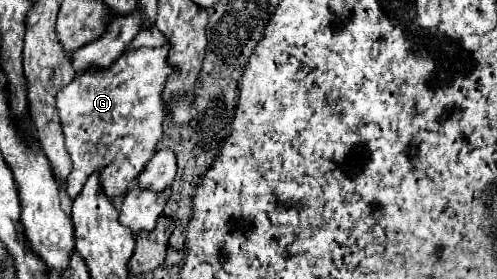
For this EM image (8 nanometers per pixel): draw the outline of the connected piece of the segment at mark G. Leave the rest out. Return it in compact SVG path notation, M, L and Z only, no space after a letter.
M167 46L139 48L121 54L117 62L113 62L107 70L87 70L83 74L77 74L77 78L73 78L71 84L59 90L59 94L55 96L55 108L59 112L59 122L65 134L65 148L73 162L73 170L65 180L65 192L71 200L79 196L87 178L95 172L99 174L99 184L107 198L123 196L127 192L127 186L151 160L151 156L155 154L155 144L161 140L161 126L165 118L161 90L165 86L165 80L173 72L175 70L167 62Z

